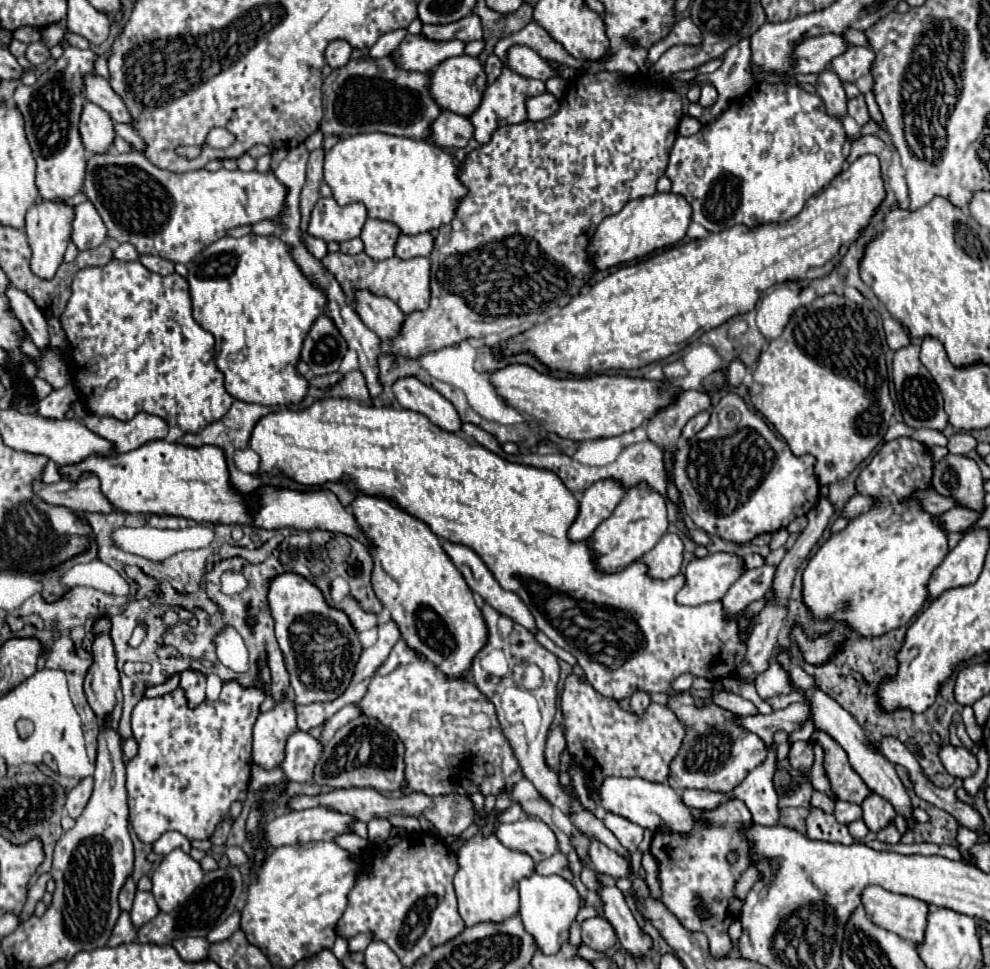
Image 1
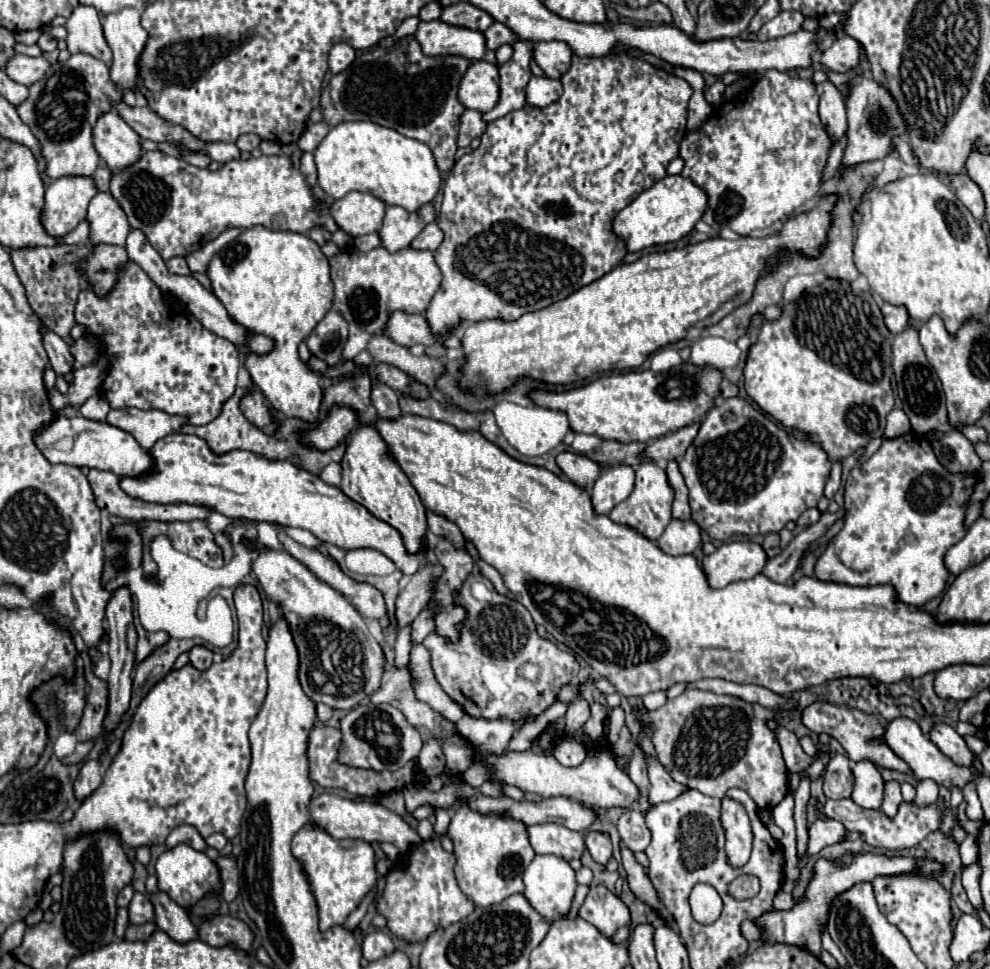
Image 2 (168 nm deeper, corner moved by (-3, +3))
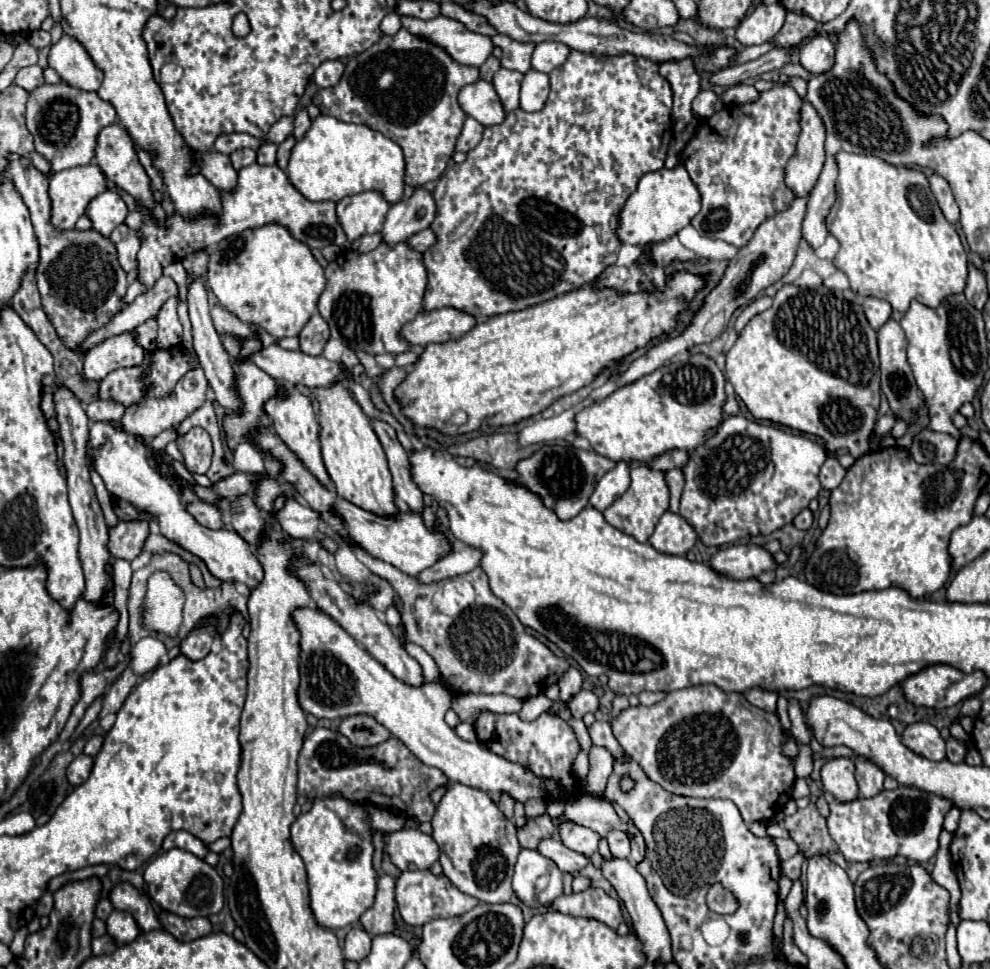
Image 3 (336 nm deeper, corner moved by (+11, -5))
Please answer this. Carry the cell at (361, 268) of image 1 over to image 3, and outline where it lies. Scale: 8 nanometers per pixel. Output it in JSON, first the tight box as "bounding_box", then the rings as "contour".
{"bounding_box":[318,243,426,355],"contour":[[[380,243],[370,253],[342,253],[324,271],[328,283],[320,295],[318,311],[330,325],[332,339],[338,339],[352,351],[366,351],[370,355],[404,353],[412,349],[400,335],[400,329],[422,309],[426,267],[418,251],[408,243]]]}

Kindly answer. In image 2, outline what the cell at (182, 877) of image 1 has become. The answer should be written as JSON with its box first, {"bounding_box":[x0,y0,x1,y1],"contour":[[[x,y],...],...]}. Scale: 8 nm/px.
{"bounding_box":[156,843,220,907],"contour":[[[180,843],[174,849],[168,849],[162,853],[156,861],[156,877],[158,877],[158,889],[168,893],[172,901],[176,901],[180,907],[194,905],[206,891],[220,889],[220,873],[212,859],[208,859],[204,853],[194,851],[190,845]]]}

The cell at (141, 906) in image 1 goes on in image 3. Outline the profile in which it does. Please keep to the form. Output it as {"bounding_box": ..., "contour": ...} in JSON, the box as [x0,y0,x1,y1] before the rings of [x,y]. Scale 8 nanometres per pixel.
{"bounding_box":[106,911,140,945],"contour":[[[112,911],[110,917],[106,919],[106,929],[108,929],[108,935],[120,945],[130,943],[140,935],[138,923],[126,911]]]}

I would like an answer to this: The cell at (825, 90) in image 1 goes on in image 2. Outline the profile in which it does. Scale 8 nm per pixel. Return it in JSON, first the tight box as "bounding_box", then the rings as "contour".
{"bounding_box":[816,83,846,141],"contour":[[[830,83],[816,85],[820,97],[820,119],[828,127],[828,133],[834,141],[838,141],[846,133],[846,101],[844,95]]]}

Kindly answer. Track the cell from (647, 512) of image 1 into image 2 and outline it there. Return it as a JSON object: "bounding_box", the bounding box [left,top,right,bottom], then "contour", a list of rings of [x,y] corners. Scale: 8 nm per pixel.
{"bounding_box":[608,463,674,541],"contour":[[[642,463],[642,465],[636,467],[634,491],[630,493],[628,499],[624,499],[622,503],[618,503],[610,511],[608,517],[614,523],[638,529],[638,533],[642,533],[646,539],[656,541],[664,533],[666,525],[672,519],[672,499],[674,499],[674,493],[672,493],[672,487],[668,485],[666,471],[662,467],[658,467],[658,465],[654,465],[654,463]]]}

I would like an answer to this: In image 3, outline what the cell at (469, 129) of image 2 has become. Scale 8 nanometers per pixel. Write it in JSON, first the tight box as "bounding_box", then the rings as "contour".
{"bounding_box":[456,117,484,153],"contour":[[[468,117],[466,123],[464,123],[464,129],[462,129],[460,137],[458,137],[456,151],[468,153],[470,149],[474,149],[482,141],[482,133],[484,133],[484,125],[480,125],[476,119]]]}

